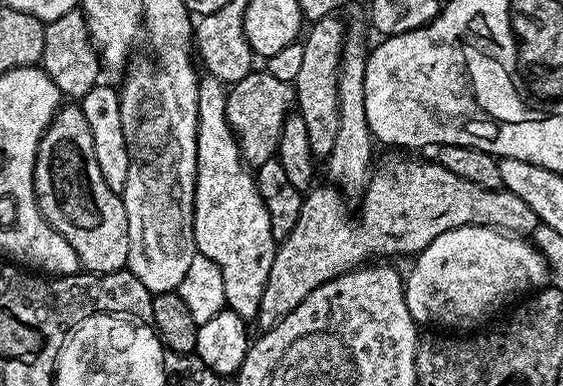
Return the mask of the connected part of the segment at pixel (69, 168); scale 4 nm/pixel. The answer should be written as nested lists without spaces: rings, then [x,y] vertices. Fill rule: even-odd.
[[[65,103],[56,112],[56,117],[42,134],[40,145],[36,151],[34,166],[34,190],[40,213],[48,220],[49,226],[70,246],[74,246],[74,254],[78,254],[80,267],[86,272],[119,272],[128,263],[128,219],[121,193],[110,190],[106,186],[106,178],[102,178],[102,169],[98,167],[98,158],[94,158],[94,138],[90,134],[90,122],[86,122],[86,114],[79,103]]]

